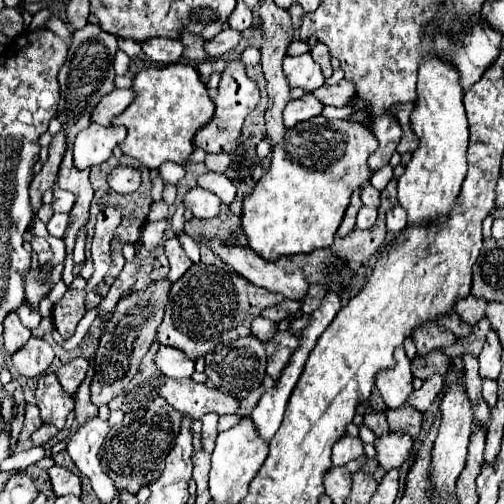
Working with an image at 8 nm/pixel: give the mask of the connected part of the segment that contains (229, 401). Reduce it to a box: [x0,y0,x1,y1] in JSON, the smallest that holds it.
[159,376,239,420]

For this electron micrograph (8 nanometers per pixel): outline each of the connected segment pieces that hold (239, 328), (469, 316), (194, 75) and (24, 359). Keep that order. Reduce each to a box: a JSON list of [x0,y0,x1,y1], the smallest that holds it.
[[157,264,283,358],[455,296,487,326],[113,62,215,170],[11,336,55,378]]

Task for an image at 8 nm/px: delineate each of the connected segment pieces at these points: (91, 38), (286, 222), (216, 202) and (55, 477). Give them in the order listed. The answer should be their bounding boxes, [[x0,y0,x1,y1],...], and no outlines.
[[57,24,117,144],[241,116,377,262],[183,186,221,218],[47,466,81,496]]

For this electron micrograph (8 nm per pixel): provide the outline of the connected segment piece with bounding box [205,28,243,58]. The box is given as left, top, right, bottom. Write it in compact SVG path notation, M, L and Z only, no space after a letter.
M225 28L221 34L217 34L211 42L205 44L205 52L207 52L209 56L219 58L221 54L225 54L225 52L237 48L237 46L241 44L241 40L243 40L243 38L241 38L241 32L239 32L239 30Z

